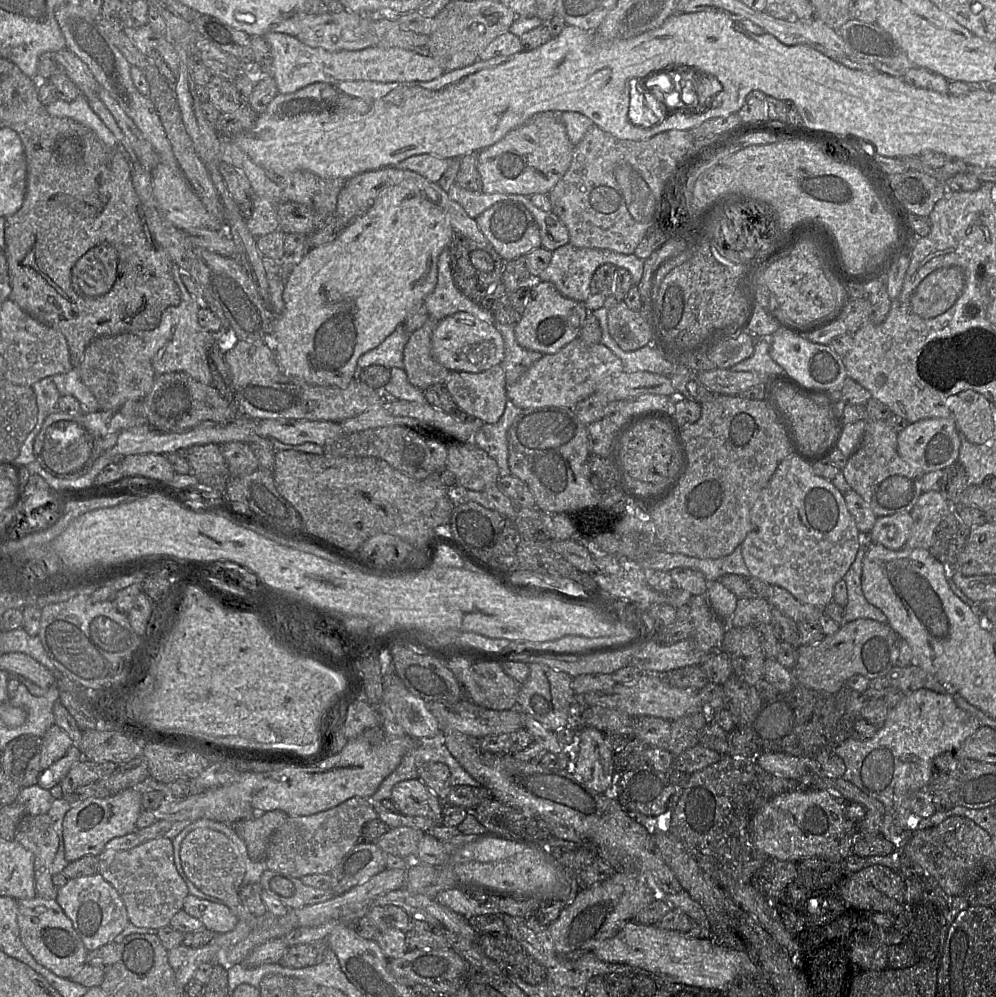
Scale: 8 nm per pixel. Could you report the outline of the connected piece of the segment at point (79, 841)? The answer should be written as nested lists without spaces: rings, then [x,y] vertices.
[[[143,785],[130,787],[108,797],[89,797],[72,804],[63,820],[66,860],[70,863],[86,855],[98,856],[111,839],[137,830],[136,821],[142,811],[143,790]]]

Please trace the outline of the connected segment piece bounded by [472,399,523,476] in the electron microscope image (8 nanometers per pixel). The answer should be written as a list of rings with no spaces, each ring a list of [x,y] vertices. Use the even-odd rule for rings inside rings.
[[[508,399],[500,419],[495,423],[484,423],[472,439],[477,446],[486,451],[497,462],[500,476],[510,475],[507,432],[522,410]]]

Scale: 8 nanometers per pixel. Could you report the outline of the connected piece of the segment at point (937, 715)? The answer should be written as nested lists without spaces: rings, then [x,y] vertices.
[[[921,688],[904,694],[898,705],[889,710],[883,727],[879,728],[872,738],[859,741],[850,737],[833,752],[844,761],[846,770],[842,778],[884,806],[880,835],[891,842],[891,836],[898,837],[904,830],[911,832],[913,815],[908,810],[908,797],[929,785],[933,759],[941,753],[958,750],[980,727],[976,717],[956,705],[953,695]]]

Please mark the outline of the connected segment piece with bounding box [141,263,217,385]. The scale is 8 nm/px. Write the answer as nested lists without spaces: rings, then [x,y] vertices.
[[[173,263],[172,274],[180,291],[180,304],[167,307],[161,316],[159,325],[141,333],[147,354],[157,375],[170,372],[185,372],[197,381],[211,385],[212,375],[207,361],[209,347],[216,343],[215,333],[205,330],[197,319],[202,302],[193,296],[181,279],[181,269]]]

